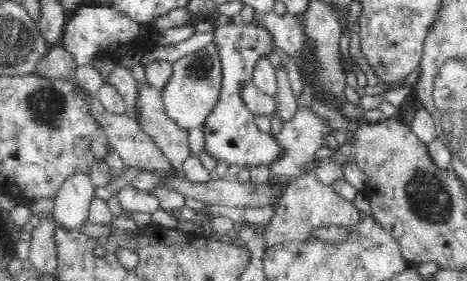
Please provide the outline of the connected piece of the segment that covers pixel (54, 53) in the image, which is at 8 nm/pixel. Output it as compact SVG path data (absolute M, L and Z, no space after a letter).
M61 41L50 46L45 57L39 61L37 71L39 71L39 74L45 74L45 76L65 78L72 76L77 66L75 53L71 52Z

